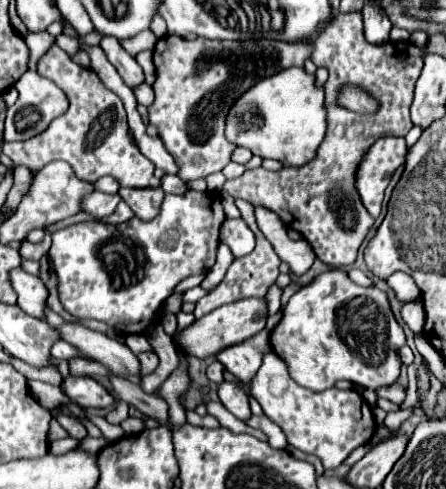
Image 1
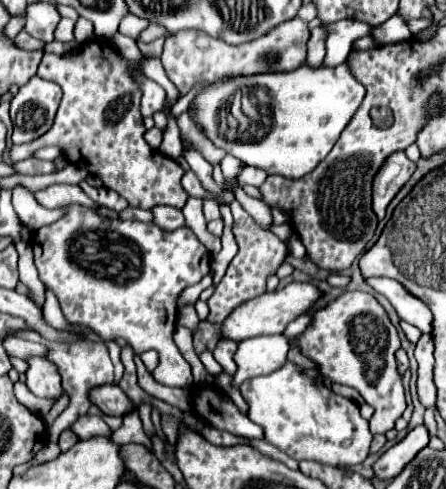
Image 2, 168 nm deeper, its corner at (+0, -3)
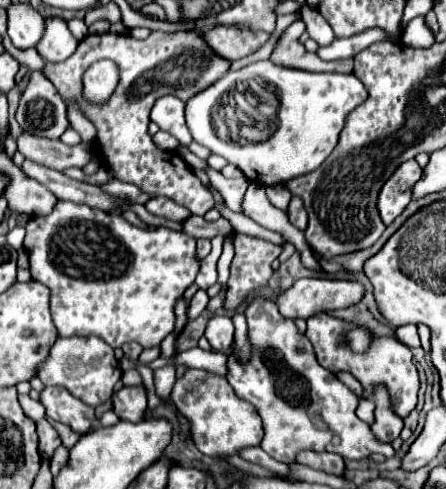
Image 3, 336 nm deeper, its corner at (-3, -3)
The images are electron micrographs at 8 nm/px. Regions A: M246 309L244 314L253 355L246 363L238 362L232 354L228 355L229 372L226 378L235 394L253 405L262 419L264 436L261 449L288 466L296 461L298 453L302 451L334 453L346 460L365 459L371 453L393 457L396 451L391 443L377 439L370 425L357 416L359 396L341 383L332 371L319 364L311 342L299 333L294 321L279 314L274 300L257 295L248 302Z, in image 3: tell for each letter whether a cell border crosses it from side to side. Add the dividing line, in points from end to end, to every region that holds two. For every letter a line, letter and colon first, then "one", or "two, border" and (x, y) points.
A: one

